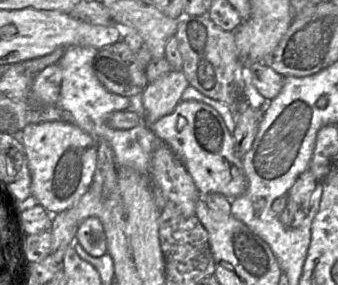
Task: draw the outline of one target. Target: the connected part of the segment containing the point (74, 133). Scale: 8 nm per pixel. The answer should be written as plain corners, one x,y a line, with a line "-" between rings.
64,121
30,123
19,132
31,175
31,194
49,213
73,207
87,192
97,164
97,141
78,126

